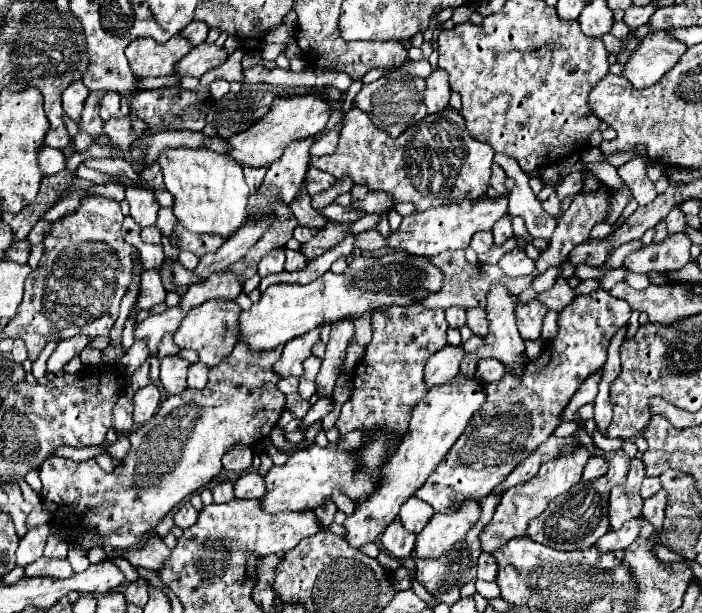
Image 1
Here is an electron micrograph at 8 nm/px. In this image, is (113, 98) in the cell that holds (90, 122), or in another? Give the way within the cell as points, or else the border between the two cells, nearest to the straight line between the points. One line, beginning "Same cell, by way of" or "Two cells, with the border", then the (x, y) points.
Two cells, with the border (104, 123), (100, 115), (100, 101), (103, 99), (103, 96), (106, 96), (108, 94), (108, 91)

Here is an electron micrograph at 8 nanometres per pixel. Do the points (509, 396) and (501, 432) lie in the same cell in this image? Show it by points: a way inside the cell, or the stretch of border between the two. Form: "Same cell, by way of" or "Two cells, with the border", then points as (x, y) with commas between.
Same cell, by way of (500, 414)

